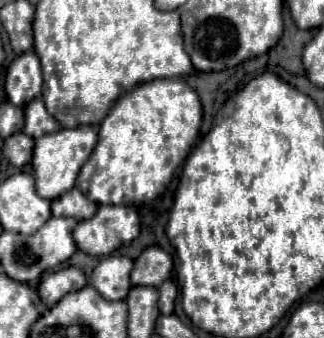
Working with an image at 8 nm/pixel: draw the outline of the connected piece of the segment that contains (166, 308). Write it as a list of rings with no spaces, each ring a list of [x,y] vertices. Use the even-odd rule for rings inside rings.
[[[167,280],[159,286],[159,310],[161,310],[161,314],[171,314],[173,312],[175,296],[177,296],[177,288],[171,280]]]

